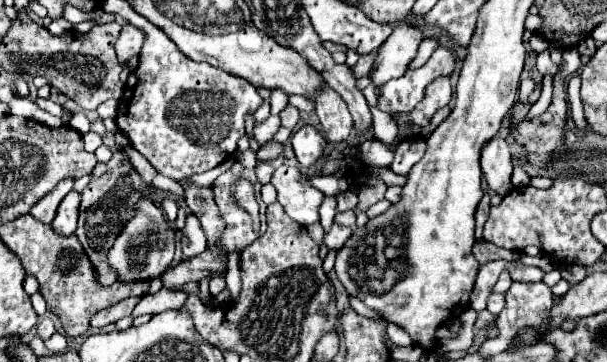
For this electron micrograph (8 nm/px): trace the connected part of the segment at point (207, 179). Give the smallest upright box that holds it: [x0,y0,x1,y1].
[189,163,229,185]

